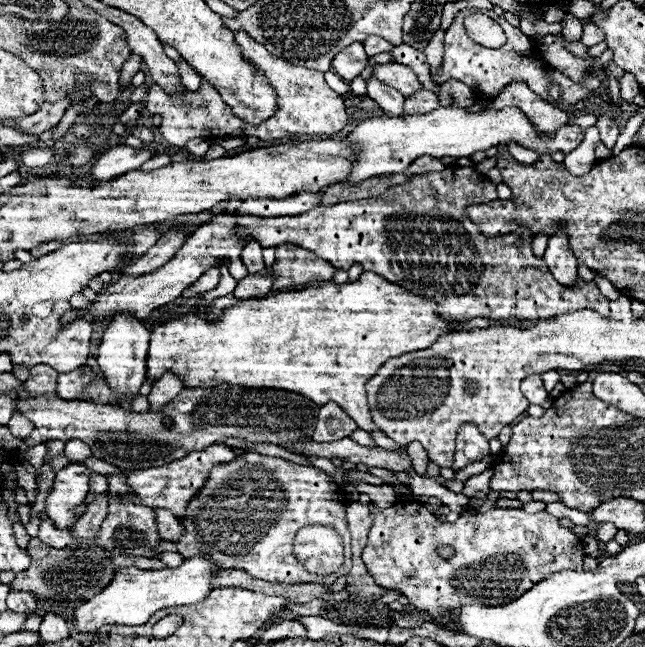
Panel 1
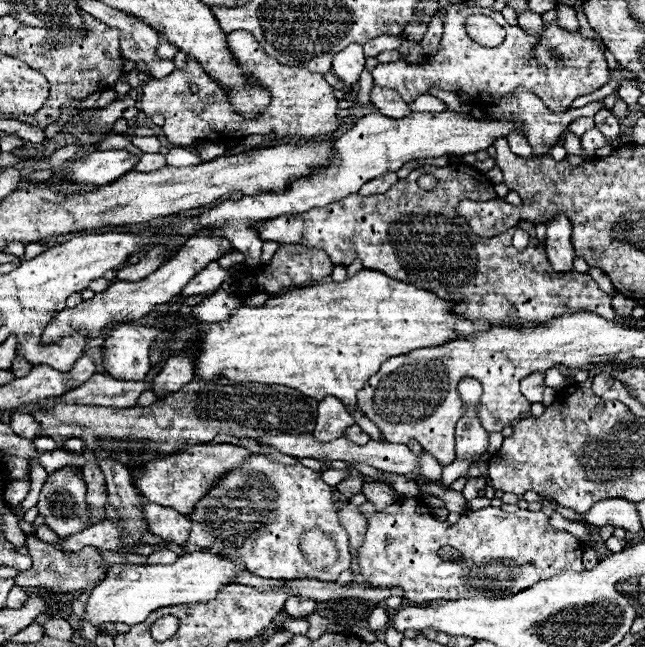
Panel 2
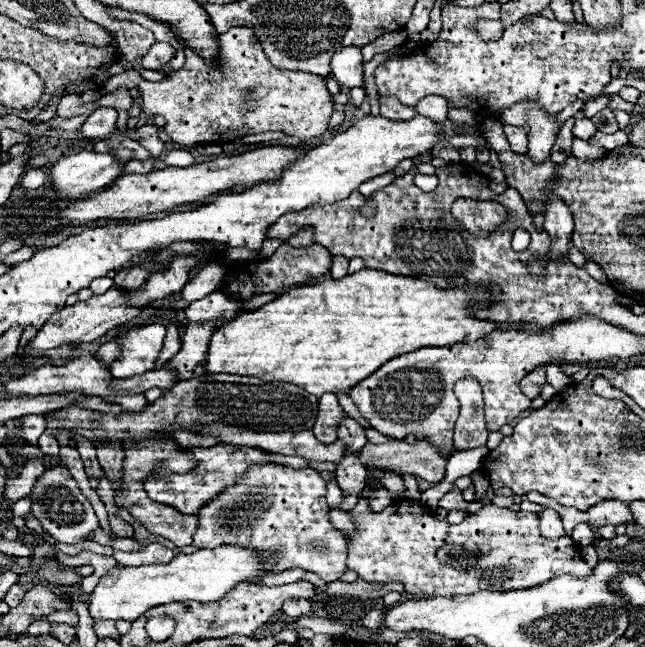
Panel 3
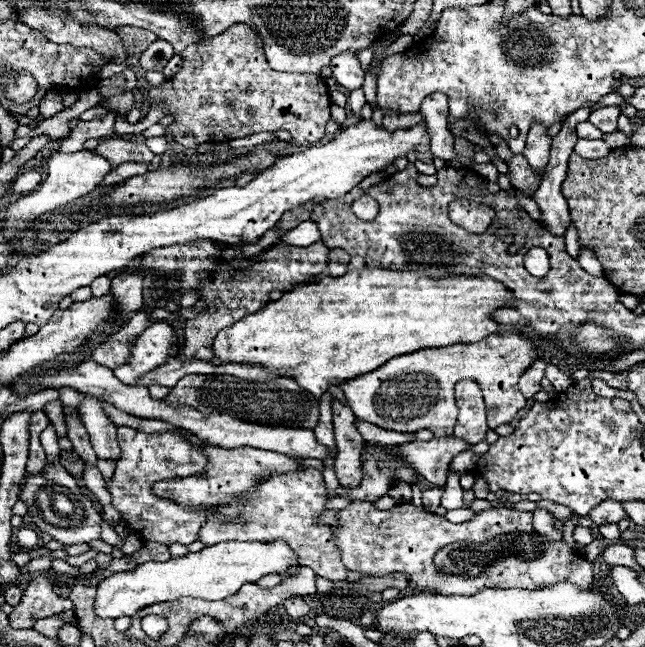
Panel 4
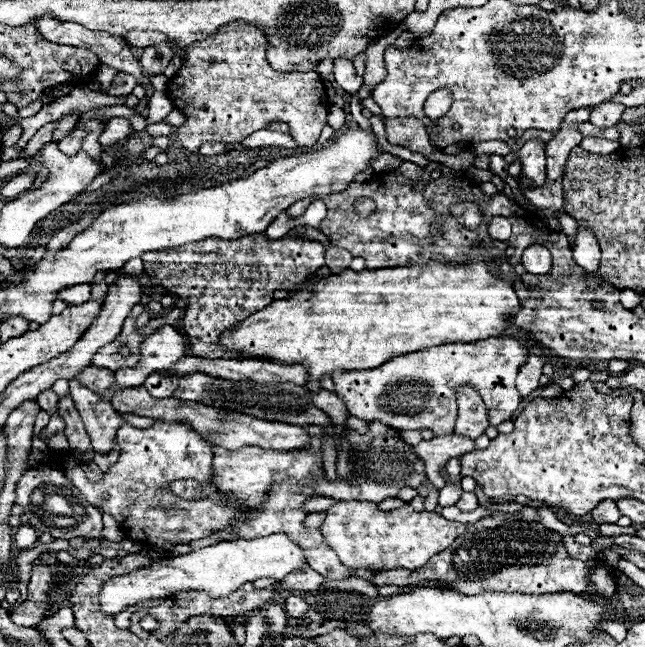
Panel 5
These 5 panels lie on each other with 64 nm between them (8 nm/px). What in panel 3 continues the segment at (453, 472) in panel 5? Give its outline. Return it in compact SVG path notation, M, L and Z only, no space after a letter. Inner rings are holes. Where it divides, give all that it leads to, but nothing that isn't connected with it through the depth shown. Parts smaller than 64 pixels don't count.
M452 488L444 498L438 502L440 508L446 508L446 510L466 510L466 512L476 512L482 508L482 504L478 502L466 502L462 500L462 492Z

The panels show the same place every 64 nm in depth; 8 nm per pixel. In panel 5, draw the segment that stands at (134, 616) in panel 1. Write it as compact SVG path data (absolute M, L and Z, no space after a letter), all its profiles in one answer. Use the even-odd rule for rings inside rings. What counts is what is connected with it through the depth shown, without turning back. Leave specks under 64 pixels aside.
M272 534L254 540L232 540L232 542L218 542L206 546L202 550L194 550L190 554L156 560L150 566L138 568L130 574L112 576L100 590L100 612L104 614L120 614L130 606L136 606L146 600L166 600L178 592L192 592L200 590L206 592L210 598L222 598L236 592L242 584L254 582L258 578L276 578L282 580L294 570L306 566L304 552L298 544L292 544L284 534Z

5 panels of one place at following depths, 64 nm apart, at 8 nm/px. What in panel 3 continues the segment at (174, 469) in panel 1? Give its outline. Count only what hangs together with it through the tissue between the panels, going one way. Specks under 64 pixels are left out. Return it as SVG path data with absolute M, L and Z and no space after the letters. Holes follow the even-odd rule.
M216 444L212 448L196 446L196 448L190 448L188 452L196 460L196 466L188 474L150 476L144 480L144 490L148 492L148 496L152 496L154 502L168 504L168 506L172 506L184 514L198 512L198 508L204 506L212 496L216 496L224 488L232 486L232 482L238 476L242 476L242 472L248 470L252 464L264 464L264 462L268 464L270 462L266 452L260 452L260 450L250 448L250 446L234 446L234 444Z

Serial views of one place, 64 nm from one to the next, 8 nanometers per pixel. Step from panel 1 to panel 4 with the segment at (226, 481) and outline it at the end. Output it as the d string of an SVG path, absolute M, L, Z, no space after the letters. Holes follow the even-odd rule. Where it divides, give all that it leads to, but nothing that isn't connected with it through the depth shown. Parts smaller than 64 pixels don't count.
M316 468L298 472L270 472L248 492L228 504L208 508L208 520L200 528L198 542L212 546L218 542L242 540L242 542L274 542L284 540L298 558L300 566L308 566L326 580L346 580L348 570L342 564L340 548L336 546L332 528L318 524L320 514L326 510L326 484Z

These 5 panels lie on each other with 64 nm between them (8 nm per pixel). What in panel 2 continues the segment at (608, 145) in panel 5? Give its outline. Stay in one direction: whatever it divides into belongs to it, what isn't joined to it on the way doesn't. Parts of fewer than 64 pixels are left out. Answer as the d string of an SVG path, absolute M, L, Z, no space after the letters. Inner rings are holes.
M568 132L564 136L564 140L558 140L558 144L562 144L568 154L580 154L580 138L576 134L572 134L572 132Z

